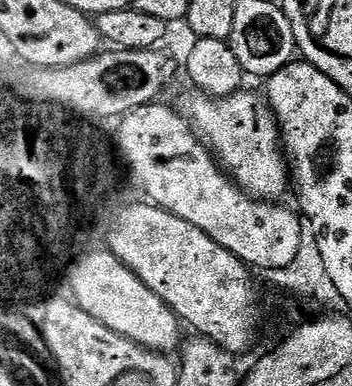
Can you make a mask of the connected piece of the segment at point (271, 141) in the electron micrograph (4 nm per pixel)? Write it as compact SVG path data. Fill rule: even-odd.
M239 90L230 96L217 98L194 94L184 107L184 112L194 131L214 153L215 160L222 165L233 183L255 198L278 202L292 184L278 121L259 93L257 96L246 91Z

